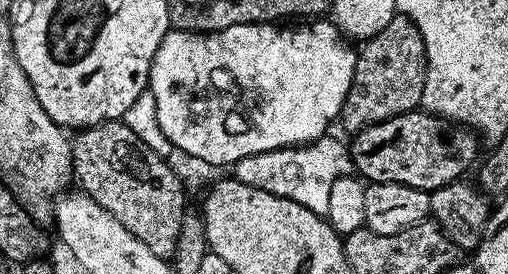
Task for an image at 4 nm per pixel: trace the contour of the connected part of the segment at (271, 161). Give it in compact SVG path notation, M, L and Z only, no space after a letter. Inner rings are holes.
M324 136L302 146L286 146L280 150L245 156L234 163L233 176L238 182L273 192L273 196L285 196L285 200L293 200L309 208L309 212L326 215L333 182L348 177L353 170L350 149L331 137Z

